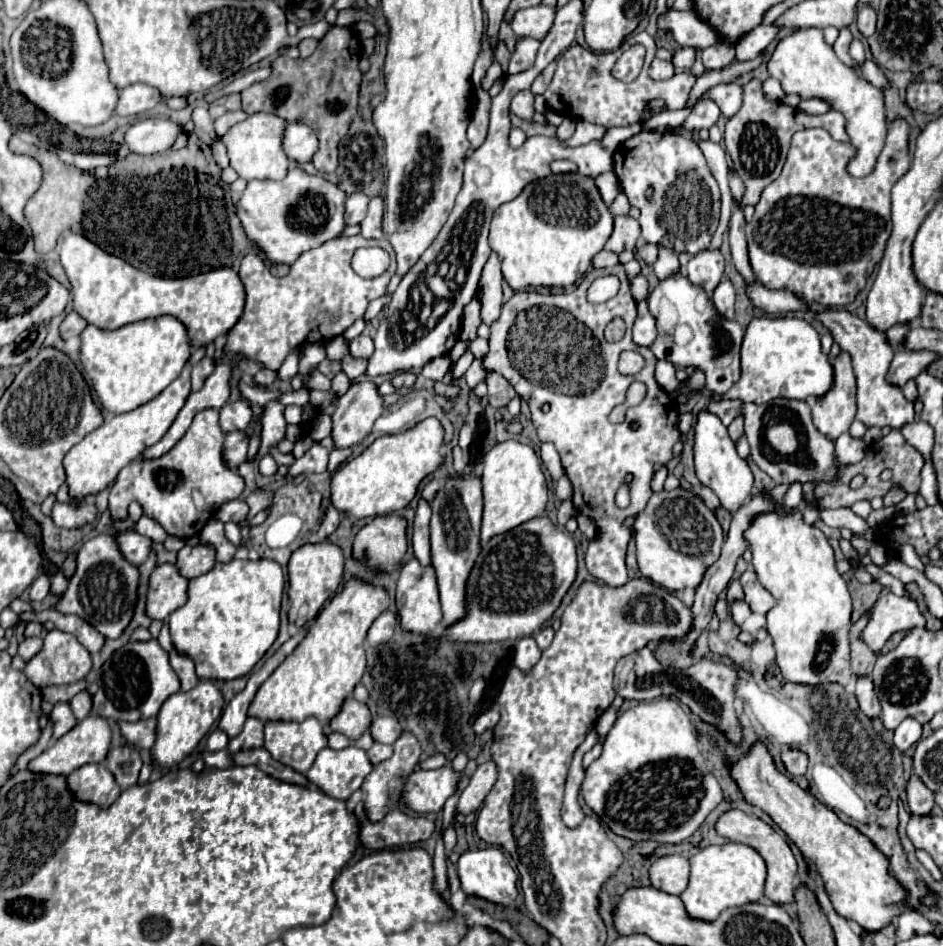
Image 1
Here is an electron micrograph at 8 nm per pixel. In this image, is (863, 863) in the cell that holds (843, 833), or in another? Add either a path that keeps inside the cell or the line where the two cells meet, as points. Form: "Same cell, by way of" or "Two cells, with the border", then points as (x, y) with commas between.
Same cell, by way of (849, 853)

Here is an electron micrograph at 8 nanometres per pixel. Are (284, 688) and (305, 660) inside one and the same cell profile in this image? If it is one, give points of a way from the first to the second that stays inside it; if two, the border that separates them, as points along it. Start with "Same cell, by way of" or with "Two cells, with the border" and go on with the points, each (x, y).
Same cell, by way of (297, 677)

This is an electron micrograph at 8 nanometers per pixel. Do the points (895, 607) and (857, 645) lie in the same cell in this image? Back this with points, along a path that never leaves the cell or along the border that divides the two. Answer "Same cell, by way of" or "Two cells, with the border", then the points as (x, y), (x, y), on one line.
Two cells, with the border (871, 609), (871, 619), (863, 630), (862, 639), (873, 652), (878, 653)

